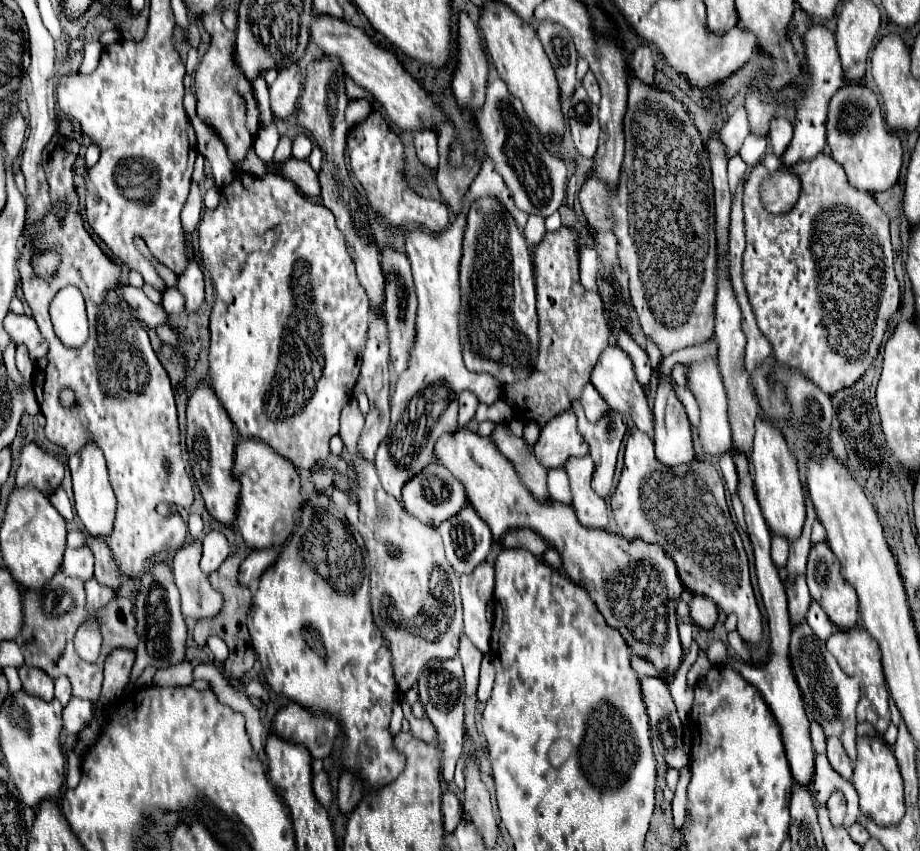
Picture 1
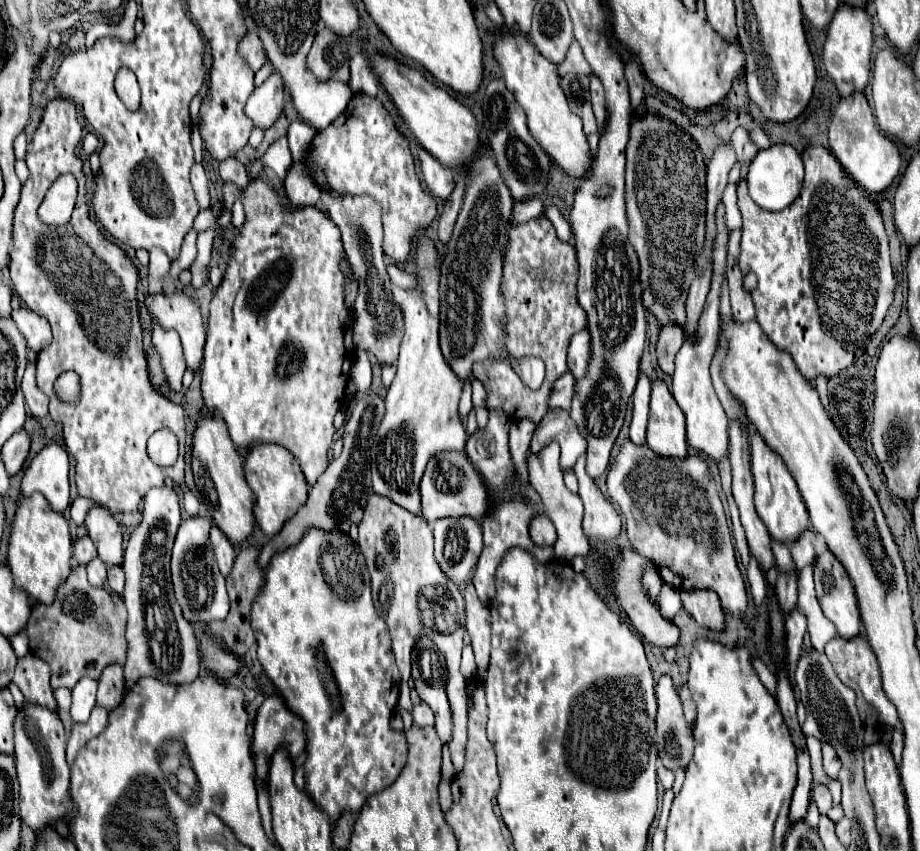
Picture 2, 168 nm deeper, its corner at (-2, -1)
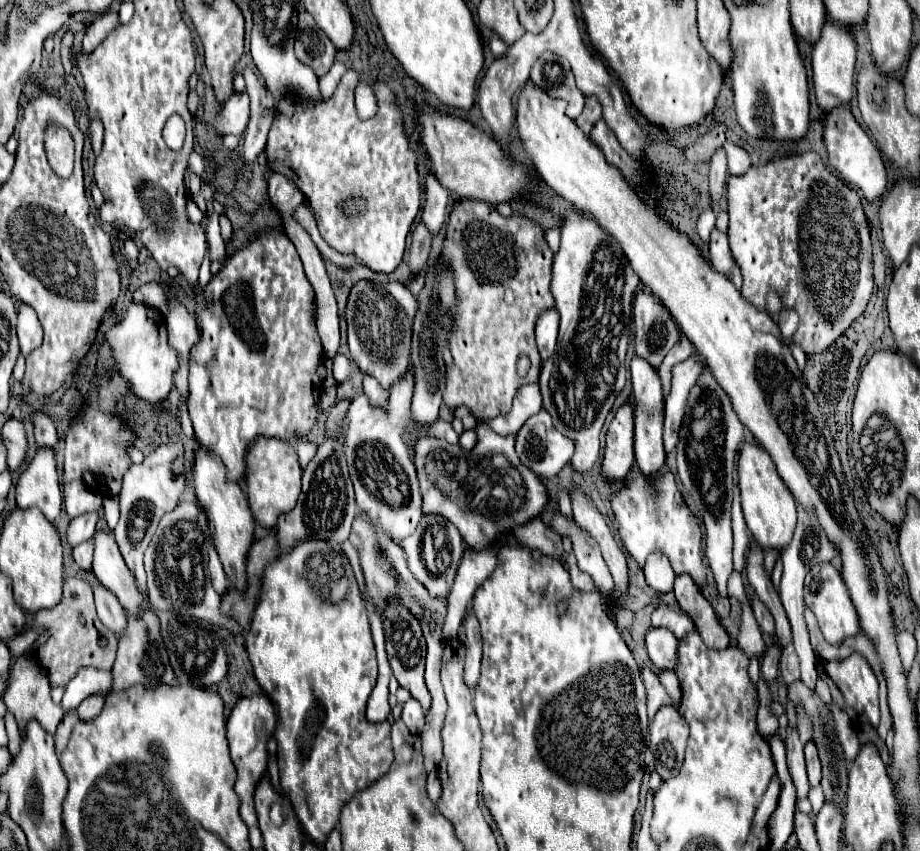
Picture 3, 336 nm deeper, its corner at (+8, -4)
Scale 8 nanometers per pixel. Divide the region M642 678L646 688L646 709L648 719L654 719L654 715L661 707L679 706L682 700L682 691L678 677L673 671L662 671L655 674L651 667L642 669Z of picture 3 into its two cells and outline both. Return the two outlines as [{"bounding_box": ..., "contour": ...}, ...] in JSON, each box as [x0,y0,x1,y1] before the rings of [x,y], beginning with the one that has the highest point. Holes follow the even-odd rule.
[{"bounding_box":[642,667,674,719],"contour":[[[651,667],[642,669],[642,678],[646,688],[646,709],[648,710],[648,719],[654,719],[654,715],[661,707],[674,706],[674,699],[665,690],[661,681],[659,681],[655,671]]]},{"bounding_box":[657,671,682,706],"contour":[[[662,671],[657,673],[657,677],[665,687],[665,690],[674,699],[675,705],[679,706],[682,700],[682,691],[677,675],[673,671]]]}]

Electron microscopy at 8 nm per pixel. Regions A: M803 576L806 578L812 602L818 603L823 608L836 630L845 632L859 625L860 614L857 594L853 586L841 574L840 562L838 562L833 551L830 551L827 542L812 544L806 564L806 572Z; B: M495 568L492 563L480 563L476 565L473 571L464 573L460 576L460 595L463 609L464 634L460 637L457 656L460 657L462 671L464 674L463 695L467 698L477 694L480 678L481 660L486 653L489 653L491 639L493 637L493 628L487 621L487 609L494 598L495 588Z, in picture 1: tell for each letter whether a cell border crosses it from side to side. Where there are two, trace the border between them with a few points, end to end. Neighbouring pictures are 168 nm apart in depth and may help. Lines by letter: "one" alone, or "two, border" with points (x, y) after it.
A: one
B: two, border (464, 633), (474, 644), (484, 653)

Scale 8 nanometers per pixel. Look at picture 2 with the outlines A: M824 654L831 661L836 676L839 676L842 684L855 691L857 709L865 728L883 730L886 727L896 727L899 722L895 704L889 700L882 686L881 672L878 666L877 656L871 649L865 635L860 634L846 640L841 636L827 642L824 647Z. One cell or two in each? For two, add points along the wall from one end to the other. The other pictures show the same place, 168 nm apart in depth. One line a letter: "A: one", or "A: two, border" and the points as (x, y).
A: one

